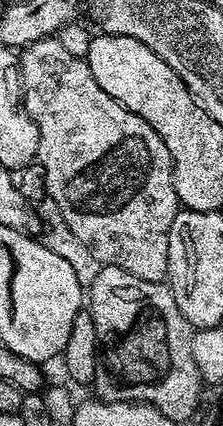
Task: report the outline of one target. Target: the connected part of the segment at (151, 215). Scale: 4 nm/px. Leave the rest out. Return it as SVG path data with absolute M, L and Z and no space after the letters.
M57 36L45 37L36 43L25 46L18 58L18 71L22 75L22 103L26 106L26 113L38 128L36 161L39 166L42 164L42 173L46 176L45 192L52 200L56 201L56 206L60 207L68 227L86 247L91 249L92 254L96 255L96 259L103 265L115 265L140 279L165 282L168 271L168 231L172 227L172 219L176 219L176 215L180 211L180 206L174 186L174 164L168 155L168 147L164 147L164 139L160 135L156 135L156 131L152 131L152 127L148 127L148 123L144 123L144 119L140 119L140 115L136 115L132 111L128 111L128 107L116 103L116 99L112 99L112 95L108 95L108 91L104 91L104 87L100 87L100 83L96 83L96 75L92 75L86 58L71 55L58 42Z

